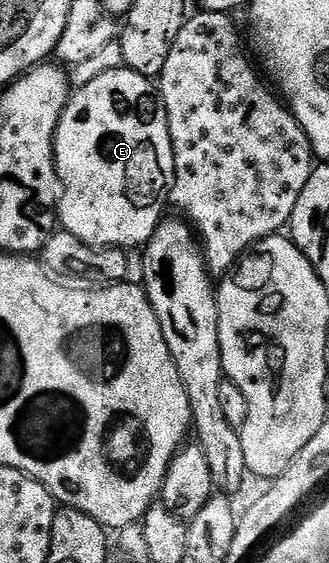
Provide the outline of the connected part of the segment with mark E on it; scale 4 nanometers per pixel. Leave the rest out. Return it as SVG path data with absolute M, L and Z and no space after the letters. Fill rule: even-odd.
M125 68L106 70L103 74L96 75L79 94L78 91L71 93L70 100L66 104L66 110L60 121L58 121L58 131L54 137L54 159L58 165L58 179L62 182L62 193L58 199L58 220L61 229L67 230L69 234L80 240L84 240L84 244L89 246L99 248L145 247L151 236L156 232L156 228L164 221L170 188L174 184L174 149L172 148L172 136L168 128L168 116L166 115L165 106L160 101L159 91L151 79Z

